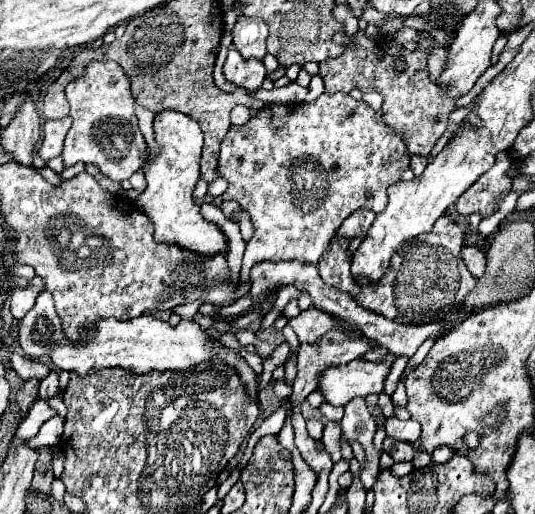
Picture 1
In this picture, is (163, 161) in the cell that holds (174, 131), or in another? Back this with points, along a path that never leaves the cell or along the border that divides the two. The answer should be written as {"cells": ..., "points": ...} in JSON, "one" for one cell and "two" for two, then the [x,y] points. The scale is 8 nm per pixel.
{"cells":"one","points":[[168,146]]}

